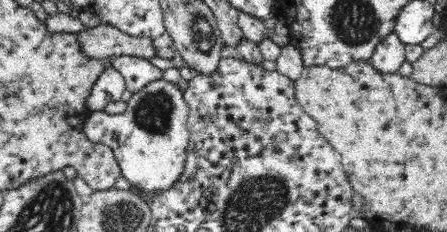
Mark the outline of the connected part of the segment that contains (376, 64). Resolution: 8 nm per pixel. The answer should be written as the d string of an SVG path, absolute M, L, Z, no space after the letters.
M395 33L387 35L372 54L369 61L375 71L379 71L383 76L395 74L401 68L401 64L406 60L405 45L399 40Z

